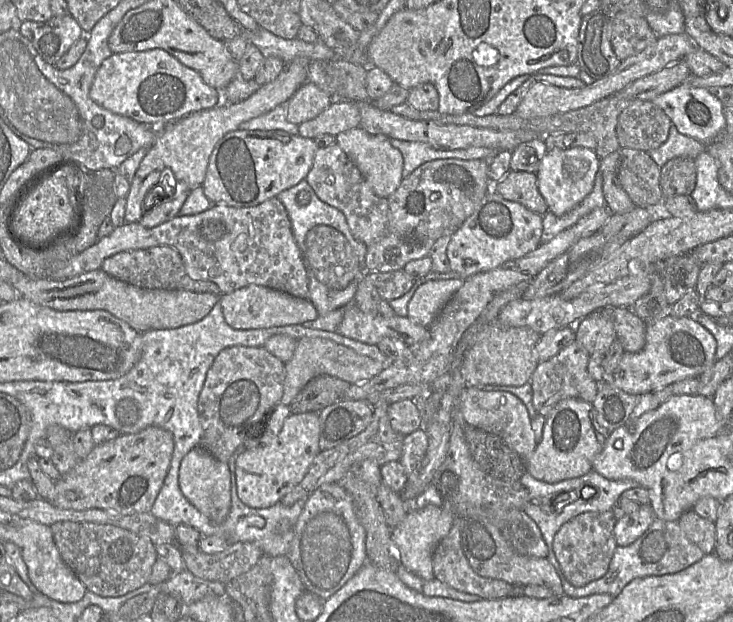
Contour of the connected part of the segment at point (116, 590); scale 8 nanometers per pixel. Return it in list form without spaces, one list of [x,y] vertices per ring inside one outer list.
[[[60,521],[50,528],[63,561],[87,590],[100,596],[123,596],[147,584],[159,557],[149,538],[114,525]]]

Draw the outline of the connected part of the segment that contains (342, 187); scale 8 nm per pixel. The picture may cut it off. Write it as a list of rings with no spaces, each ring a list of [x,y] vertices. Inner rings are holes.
[[[334,144],[316,151],[305,180],[321,201],[343,212],[355,239],[369,246],[385,235],[389,219],[388,199],[375,194],[358,167],[339,145]]]

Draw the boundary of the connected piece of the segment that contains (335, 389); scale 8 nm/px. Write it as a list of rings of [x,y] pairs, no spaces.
[[[330,375],[310,380],[288,405],[292,414],[320,412],[325,407],[342,401],[344,393],[352,384]]]

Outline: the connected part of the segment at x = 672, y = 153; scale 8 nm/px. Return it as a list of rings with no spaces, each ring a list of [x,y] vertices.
[[[672,124],[666,141],[647,153],[661,168],[673,158],[688,157],[694,160],[700,152],[706,151],[707,145],[679,133],[675,125]]]

